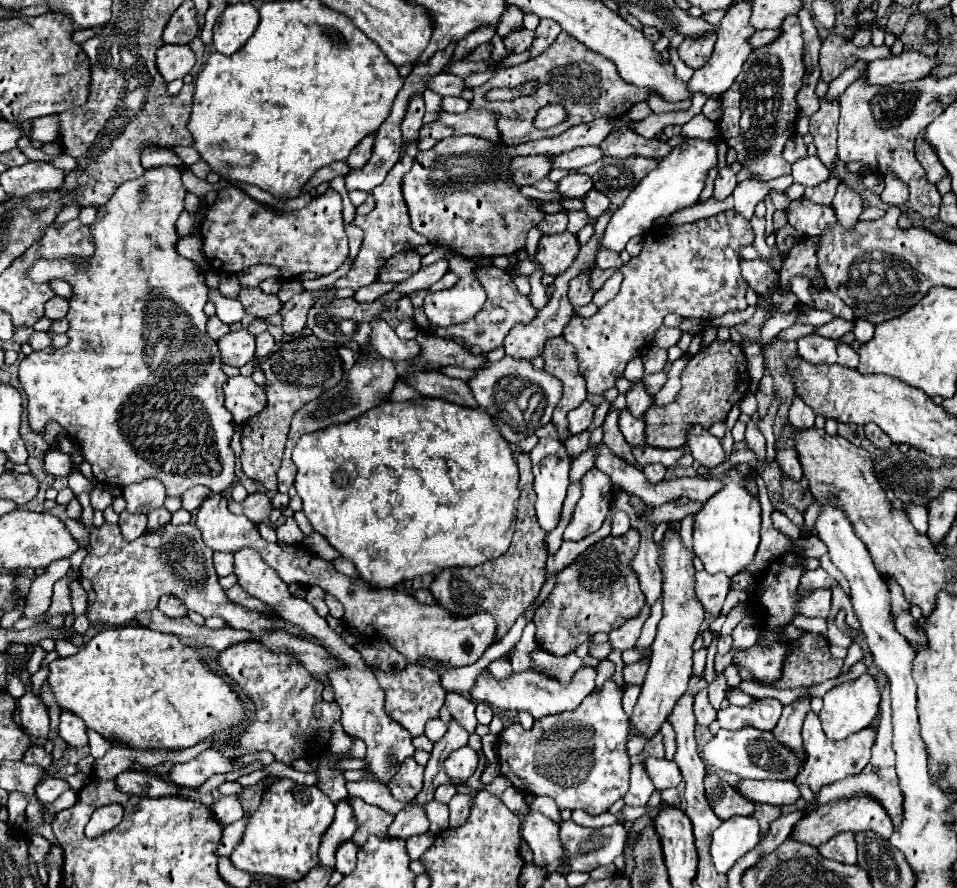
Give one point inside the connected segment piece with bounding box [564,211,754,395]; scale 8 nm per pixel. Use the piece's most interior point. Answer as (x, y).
(693, 270)

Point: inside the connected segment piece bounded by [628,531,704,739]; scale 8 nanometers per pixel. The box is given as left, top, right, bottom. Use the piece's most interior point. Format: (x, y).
(670, 670)

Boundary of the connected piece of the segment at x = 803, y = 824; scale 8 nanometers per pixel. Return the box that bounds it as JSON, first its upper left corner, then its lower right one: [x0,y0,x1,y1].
[792,795,894,847]

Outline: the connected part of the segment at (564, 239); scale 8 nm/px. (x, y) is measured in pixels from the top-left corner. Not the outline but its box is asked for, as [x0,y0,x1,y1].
[536,231,580,277]

